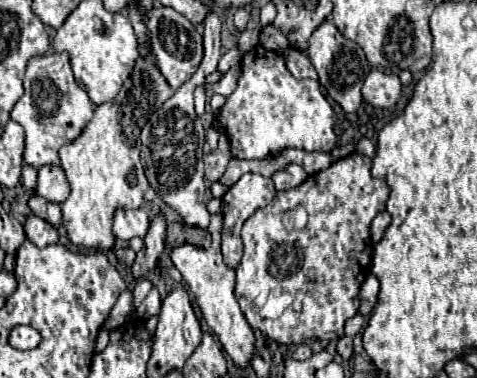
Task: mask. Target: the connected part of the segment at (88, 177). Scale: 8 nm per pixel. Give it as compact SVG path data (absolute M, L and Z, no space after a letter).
M139 57L135 71L131 79L123 85L119 95L111 103L103 103L95 109L93 119L85 127L85 131L71 143L59 149L61 157L61 167L65 171L67 183L69 183L69 197L61 205L63 213L63 225L67 229L67 237L75 247L85 247L85 249L115 249L115 235L111 231L113 225L113 213L117 209L139 209L143 205L143 193L149 189L149 183L145 179L141 161L139 161L139 131L143 125L149 121L149 117L161 107L165 99L173 95L173 89L165 81L165 77L159 73L155 65L155 57Z

